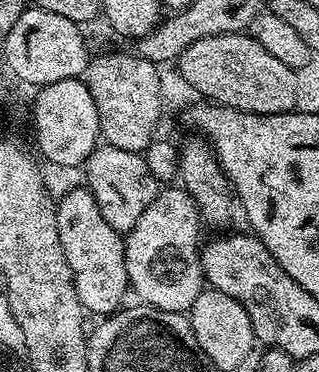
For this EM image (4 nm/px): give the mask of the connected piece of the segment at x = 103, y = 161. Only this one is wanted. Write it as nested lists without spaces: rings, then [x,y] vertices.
[[[109,145],[95,147],[94,152],[86,158],[85,171],[84,186],[92,193],[92,197],[96,197],[96,205],[100,205],[104,221],[108,221],[108,225],[112,225],[112,229],[119,233],[135,227],[160,190],[158,181],[149,172],[145,156],[129,152],[128,149],[116,149]]]

